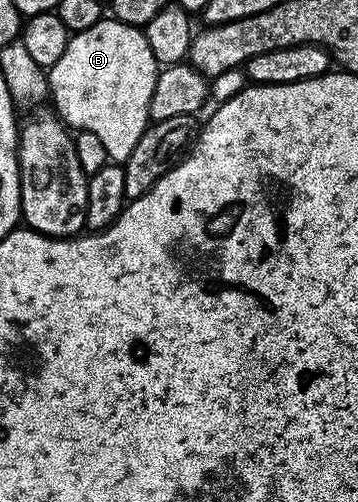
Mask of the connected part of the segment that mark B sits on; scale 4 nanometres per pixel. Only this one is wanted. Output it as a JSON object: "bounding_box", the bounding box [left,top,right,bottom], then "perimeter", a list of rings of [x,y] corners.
{"bounding_box":[48,16,159,164],"perimeter":[[[106,16],[102,21],[92,24],[92,28],[71,33],[68,48],[64,48],[64,56],[60,56],[60,60],[49,67],[48,94],[51,99],[54,97],[53,109],[67,127],[75,131],[92,132],[92,136],[97,136],[104,144],[107,159],[114,164],[124,164],[128,156],[132,156],[132,148],[140,144],[140,136],[144,136],[147,126],[151,125],[150,101],[159,69],[156,56],[152,56],[152,48],[148,48],[145,33],[139,27]]]}

